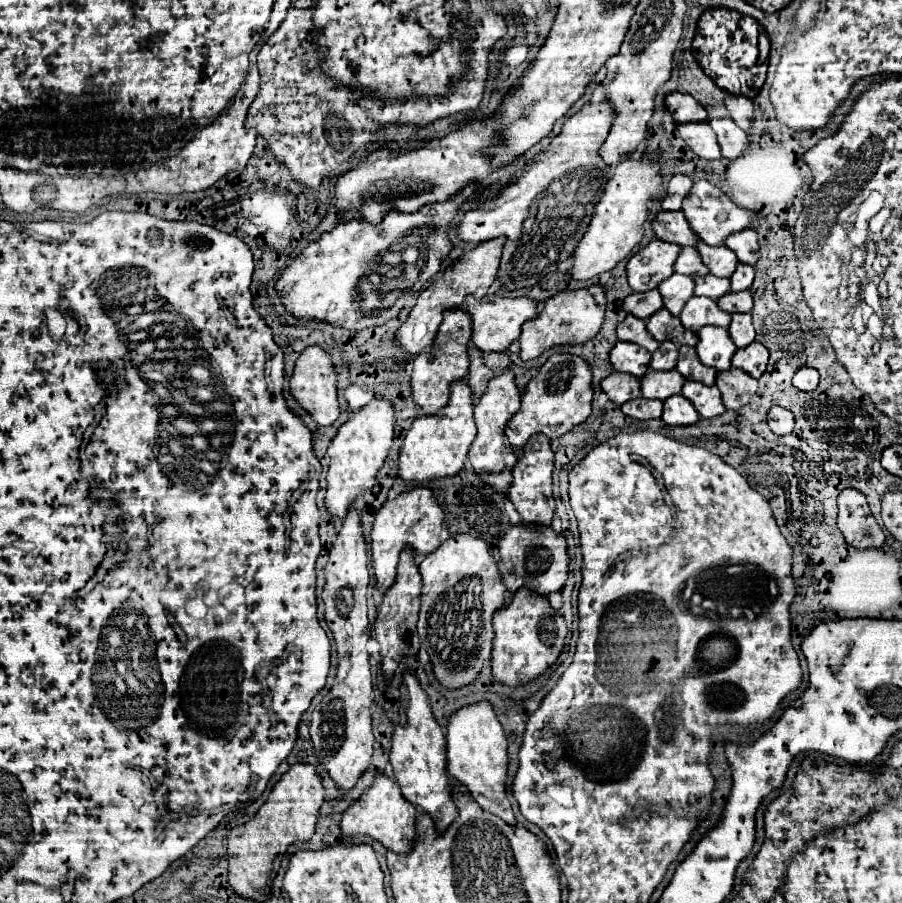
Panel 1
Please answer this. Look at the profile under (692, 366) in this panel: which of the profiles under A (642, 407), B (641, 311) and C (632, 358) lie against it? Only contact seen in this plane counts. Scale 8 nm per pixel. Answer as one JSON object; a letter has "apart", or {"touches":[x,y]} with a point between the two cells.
{"A":"apart","B":"apart","C":"apart"}

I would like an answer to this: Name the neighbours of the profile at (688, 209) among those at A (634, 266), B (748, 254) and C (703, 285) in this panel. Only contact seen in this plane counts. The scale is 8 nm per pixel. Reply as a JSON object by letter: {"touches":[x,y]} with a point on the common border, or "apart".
{"A":"apart","B":{"touches":[737,231]},"C":"apart"}

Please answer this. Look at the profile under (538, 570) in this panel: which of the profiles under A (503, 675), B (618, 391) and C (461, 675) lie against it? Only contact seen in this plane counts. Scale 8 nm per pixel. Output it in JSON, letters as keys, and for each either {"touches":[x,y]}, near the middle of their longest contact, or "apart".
{"A":{"touches":[531,590]},"B":"apart","C":{"touches":[500,573]}}

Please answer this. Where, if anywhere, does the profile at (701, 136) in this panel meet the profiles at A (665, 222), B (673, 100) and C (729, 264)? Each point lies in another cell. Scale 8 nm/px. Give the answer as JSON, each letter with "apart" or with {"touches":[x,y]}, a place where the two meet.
{"A":"apart","B":{"touches":[692,121]},"C":"apart"}

